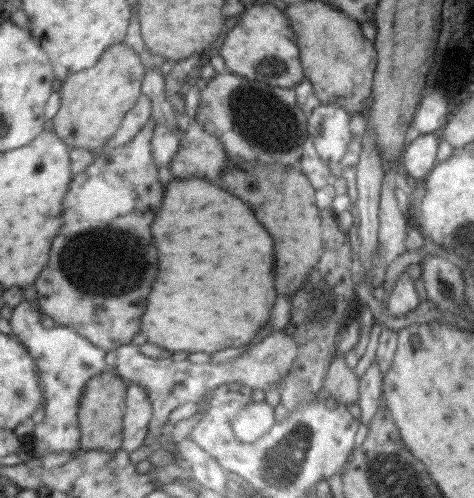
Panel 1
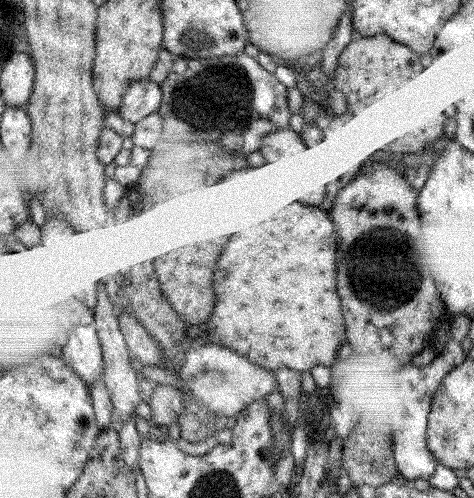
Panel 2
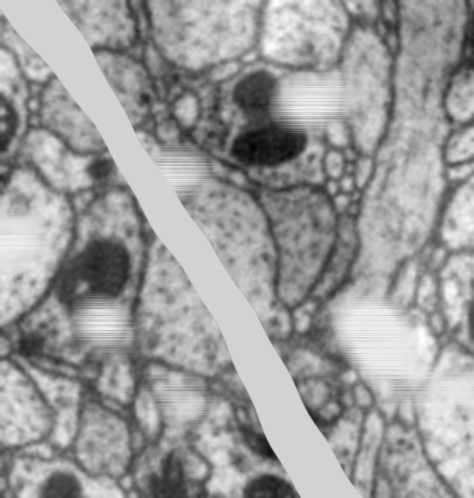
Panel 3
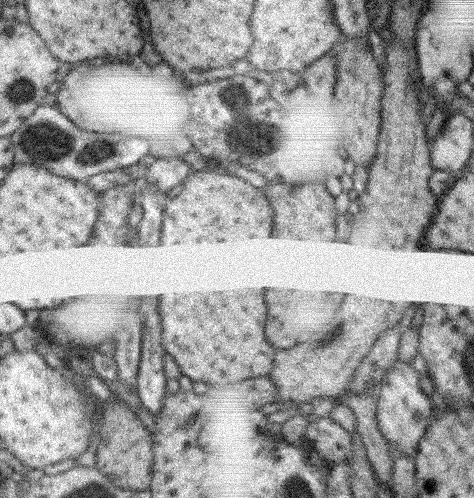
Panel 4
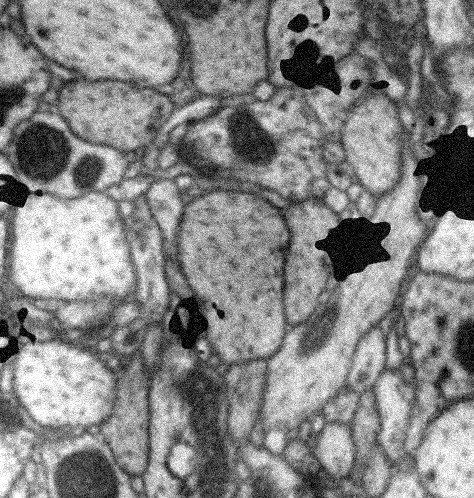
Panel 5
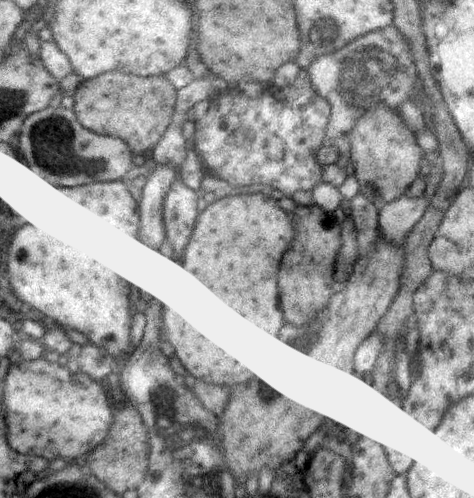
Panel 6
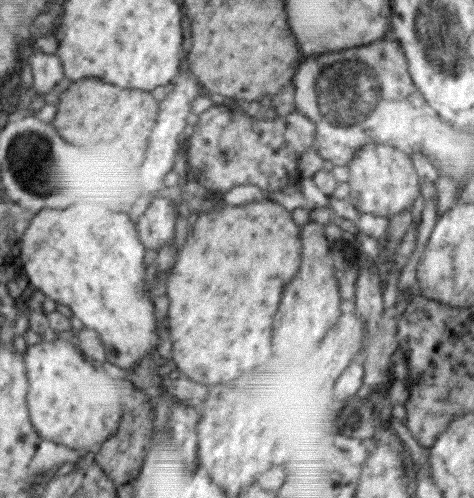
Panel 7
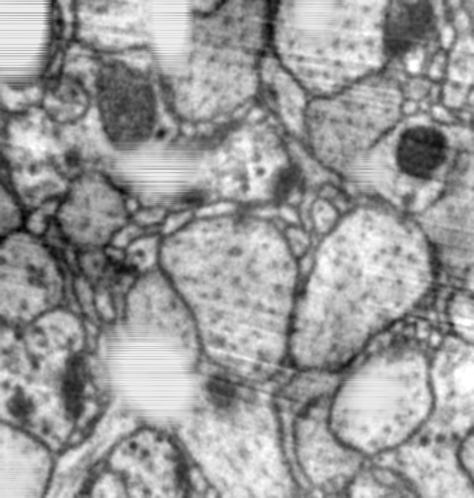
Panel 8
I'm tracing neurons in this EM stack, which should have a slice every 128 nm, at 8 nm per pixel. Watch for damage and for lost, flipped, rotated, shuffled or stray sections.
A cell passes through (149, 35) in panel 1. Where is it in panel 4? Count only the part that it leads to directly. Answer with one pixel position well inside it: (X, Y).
(198, 17)

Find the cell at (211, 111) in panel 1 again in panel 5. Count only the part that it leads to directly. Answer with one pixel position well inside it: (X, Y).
(275, 143)

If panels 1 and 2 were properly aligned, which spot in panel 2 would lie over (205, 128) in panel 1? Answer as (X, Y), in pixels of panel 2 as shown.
(275, 114)

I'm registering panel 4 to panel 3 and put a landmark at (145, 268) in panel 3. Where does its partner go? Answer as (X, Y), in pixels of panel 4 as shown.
(150, 235)

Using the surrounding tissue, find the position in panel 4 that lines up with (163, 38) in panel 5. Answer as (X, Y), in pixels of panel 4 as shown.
(141, 17)

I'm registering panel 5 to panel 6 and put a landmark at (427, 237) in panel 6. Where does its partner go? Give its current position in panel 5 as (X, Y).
(414, 251)

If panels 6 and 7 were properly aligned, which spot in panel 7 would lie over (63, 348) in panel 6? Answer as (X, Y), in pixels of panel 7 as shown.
(68, 327)

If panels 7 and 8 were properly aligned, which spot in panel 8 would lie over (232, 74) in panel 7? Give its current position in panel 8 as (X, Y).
(234, 78)

